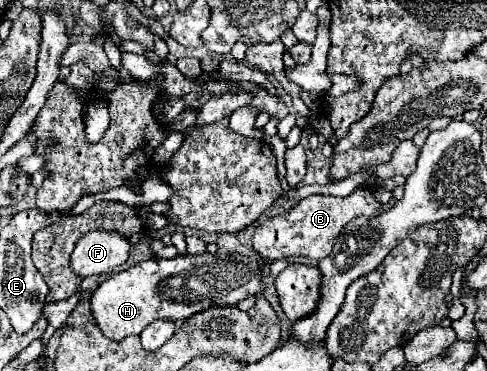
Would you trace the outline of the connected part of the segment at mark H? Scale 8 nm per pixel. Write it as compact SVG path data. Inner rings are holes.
M199 254L171 260L143 260L119 274L111 274L91 294L91 312L105 338L115 342L131 334L141 334L155 320L181 322L211 306L235 306L237 302L263 294L261 262L243 254Z

